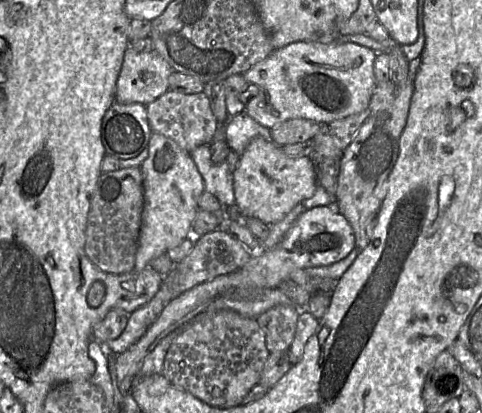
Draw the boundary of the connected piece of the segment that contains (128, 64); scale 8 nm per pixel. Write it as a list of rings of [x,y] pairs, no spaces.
[[[128,47],[116,84],[115,101],[121,104],[141,103],[149,105],[169,90],[169,77],[174,70],[156,51],[137,52]]]

